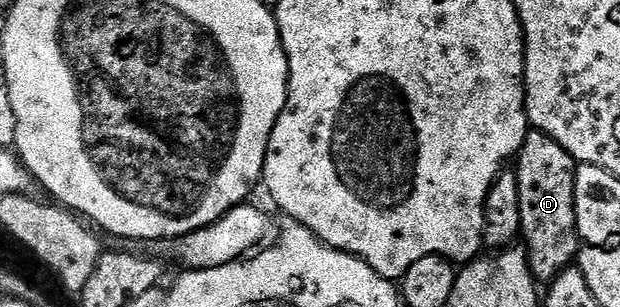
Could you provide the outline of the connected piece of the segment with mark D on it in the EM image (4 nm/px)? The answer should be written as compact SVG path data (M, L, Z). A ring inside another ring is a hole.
M537 131L527 133L516 158L520 183L521 240L530 259L530 269L542 283L553 282L559 273L575 264L578 256L580 242L574 206L578 166L579 162L568 155L556 139Z

